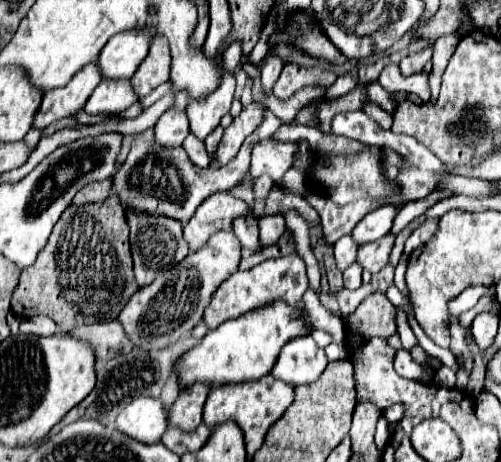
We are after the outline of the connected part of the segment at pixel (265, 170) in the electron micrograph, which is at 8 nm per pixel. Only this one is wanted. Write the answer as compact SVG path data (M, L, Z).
M262 140L252 150L252 178L260 174L270 174L274 182L282 178L282 174L292 166L292 158L296 156L296 144L284 144L274 140Z

